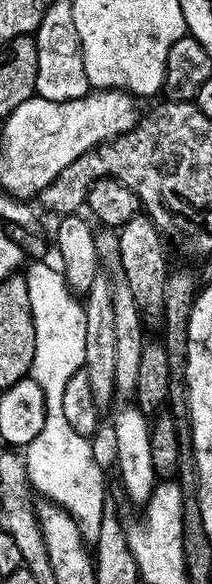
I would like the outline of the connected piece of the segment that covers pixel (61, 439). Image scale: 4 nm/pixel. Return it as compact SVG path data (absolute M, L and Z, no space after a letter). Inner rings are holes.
M41 259L33 262L34 267L25 270L24 276L28 283L28 299L32 303L32 319L36 327L36 355L32 359L30 376L36 383L40 383L40 391L44 391L46 414L44 427L40 427L40 435L32 439L32 443L25 446L24 460L29 484L43 493L47 502L53 503L66 510L78 524L78 530L83 538L96 539L100 535L100 523L106 509L106 481L102 478L102 469L94 458L91 438L80 435L68 423L64 416L64 387L68 387L68 379L72 375L83 372L85 363L85 311L81 300L72 292L63 274L46 267Z

